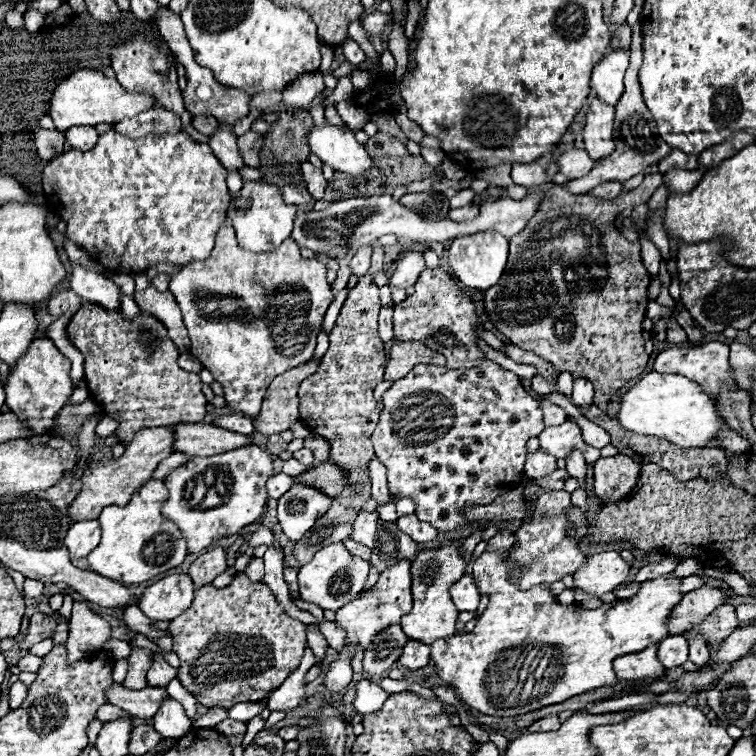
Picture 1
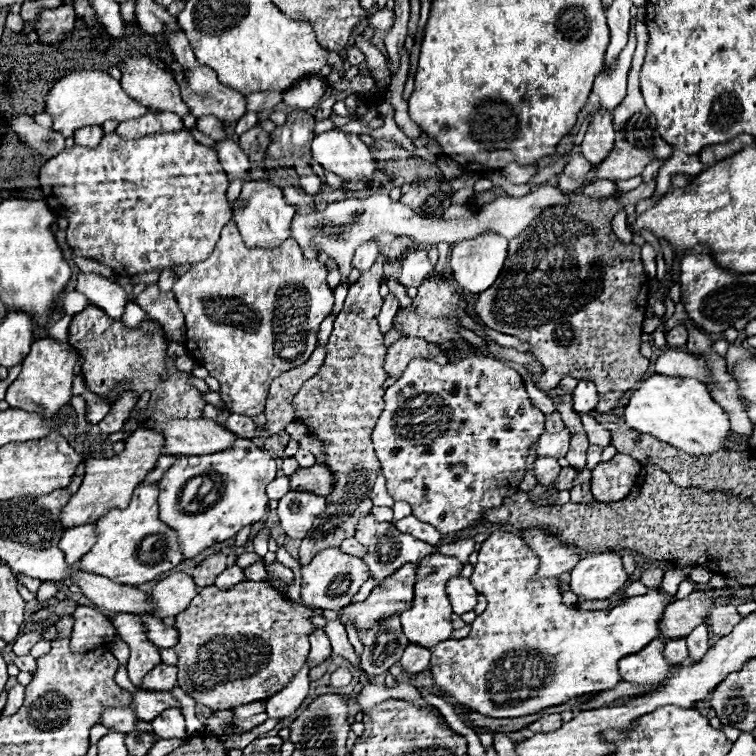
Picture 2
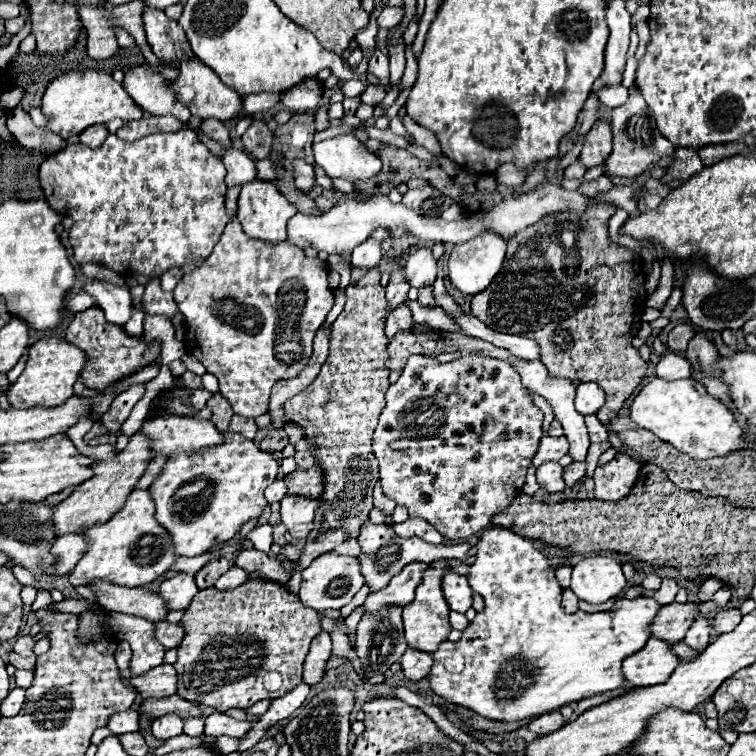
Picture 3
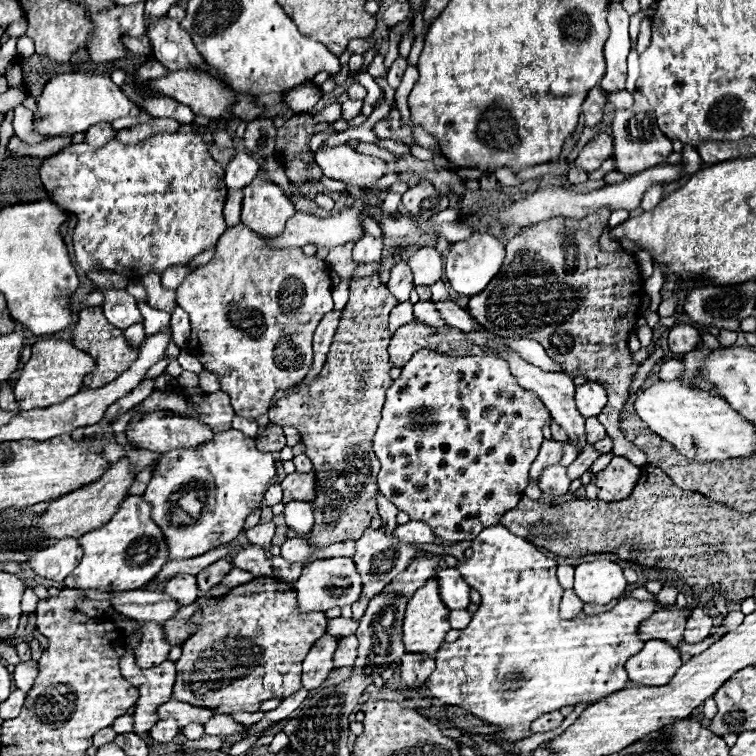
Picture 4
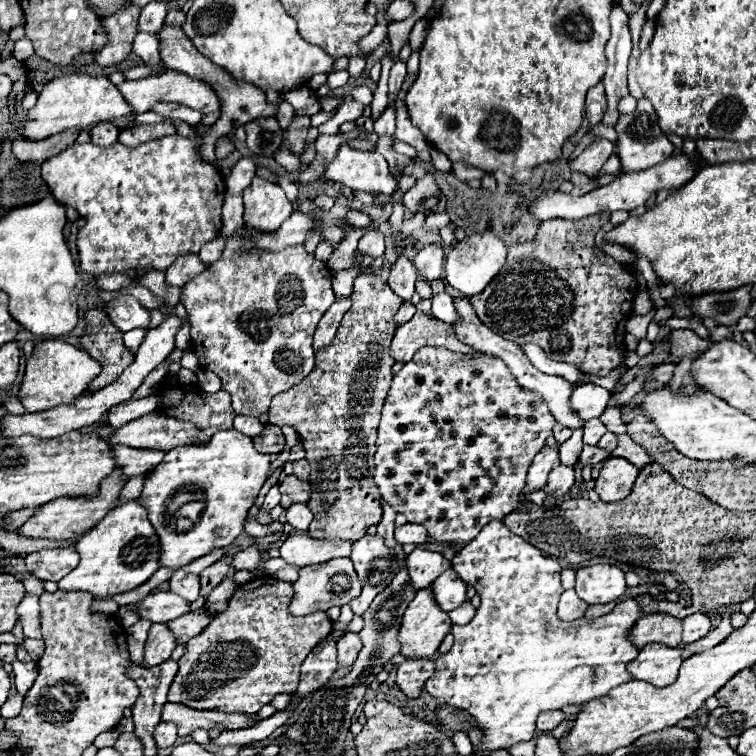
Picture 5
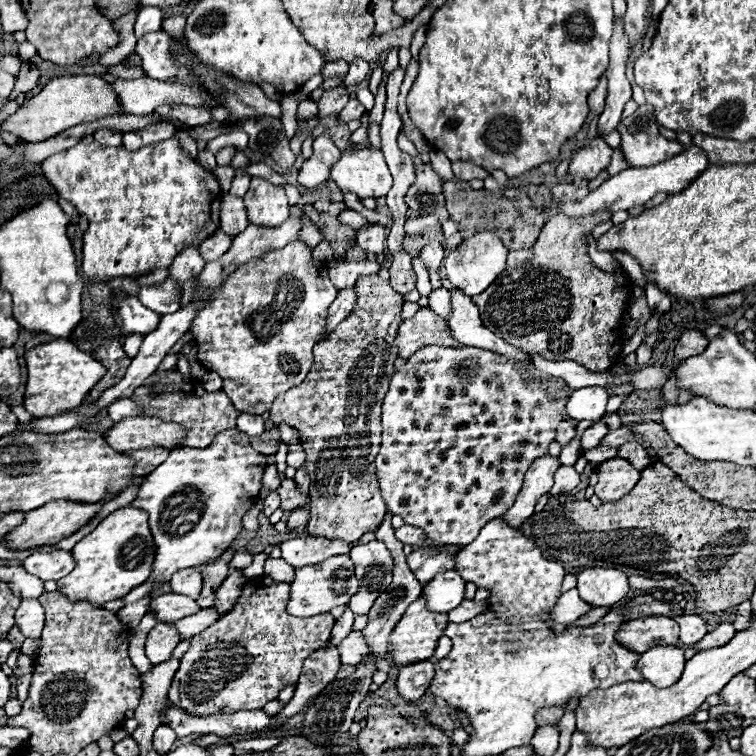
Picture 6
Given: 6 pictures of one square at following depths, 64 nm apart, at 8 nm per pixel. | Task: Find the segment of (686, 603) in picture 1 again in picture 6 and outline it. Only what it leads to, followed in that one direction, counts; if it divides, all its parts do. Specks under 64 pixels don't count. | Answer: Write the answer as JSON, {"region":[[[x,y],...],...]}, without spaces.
{"region":[[[648,616],[626,622],[622,630],[618,630],[616,638],[628,650],[638,654],[646,652],[652,646],[672,646],[678,644],[678,624],[668,616]]]}

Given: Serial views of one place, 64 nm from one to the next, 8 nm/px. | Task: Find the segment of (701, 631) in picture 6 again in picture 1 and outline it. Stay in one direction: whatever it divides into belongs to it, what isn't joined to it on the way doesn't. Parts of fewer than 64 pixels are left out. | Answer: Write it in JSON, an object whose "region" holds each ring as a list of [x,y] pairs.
{"region":[[[694,638],[694,642],[688,642],[690,646],[690,660],[696,666],[704,666],[710,660],[710,648],[706,642],[702,642],[702,638]]]}

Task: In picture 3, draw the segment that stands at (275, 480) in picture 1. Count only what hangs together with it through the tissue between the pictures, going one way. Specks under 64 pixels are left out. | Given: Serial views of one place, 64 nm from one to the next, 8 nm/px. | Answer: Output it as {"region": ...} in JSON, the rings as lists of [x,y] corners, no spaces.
{"region":[[[276,480],[276,482],[272,482],[266,488],[266,500],[268,500],[268,504],[280,502],[284,496],[286,496],[286,484],[282,480]]]}

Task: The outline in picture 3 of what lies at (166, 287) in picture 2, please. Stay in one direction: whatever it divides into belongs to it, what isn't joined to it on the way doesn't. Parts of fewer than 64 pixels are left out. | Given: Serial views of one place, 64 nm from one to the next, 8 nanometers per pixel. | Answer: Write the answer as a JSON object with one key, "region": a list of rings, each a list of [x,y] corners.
{"region":[[[170,268],[170,270],[166,270],[166,272],[160,276],[162,290],[166,290],[166,292],[174,290],[174,288],[176,288],[176,284],[180,282],[180,278],[182,278],[182,276],[184,276],[182,268]]]}

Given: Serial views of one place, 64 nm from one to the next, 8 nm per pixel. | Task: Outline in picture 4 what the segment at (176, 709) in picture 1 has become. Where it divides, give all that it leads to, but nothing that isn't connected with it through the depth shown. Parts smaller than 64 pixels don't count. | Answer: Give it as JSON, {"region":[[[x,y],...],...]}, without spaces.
{"region":[[[168,718],[168,720],[158,720],[158,722],[154,724],[154,728],[150,730],[150,736],[152,736],[158,744],[168,744],[168,742],[172,742],[178,734],[180,734],[178,724],[176,724],[176,720],[172,720],[172,718]]]}

